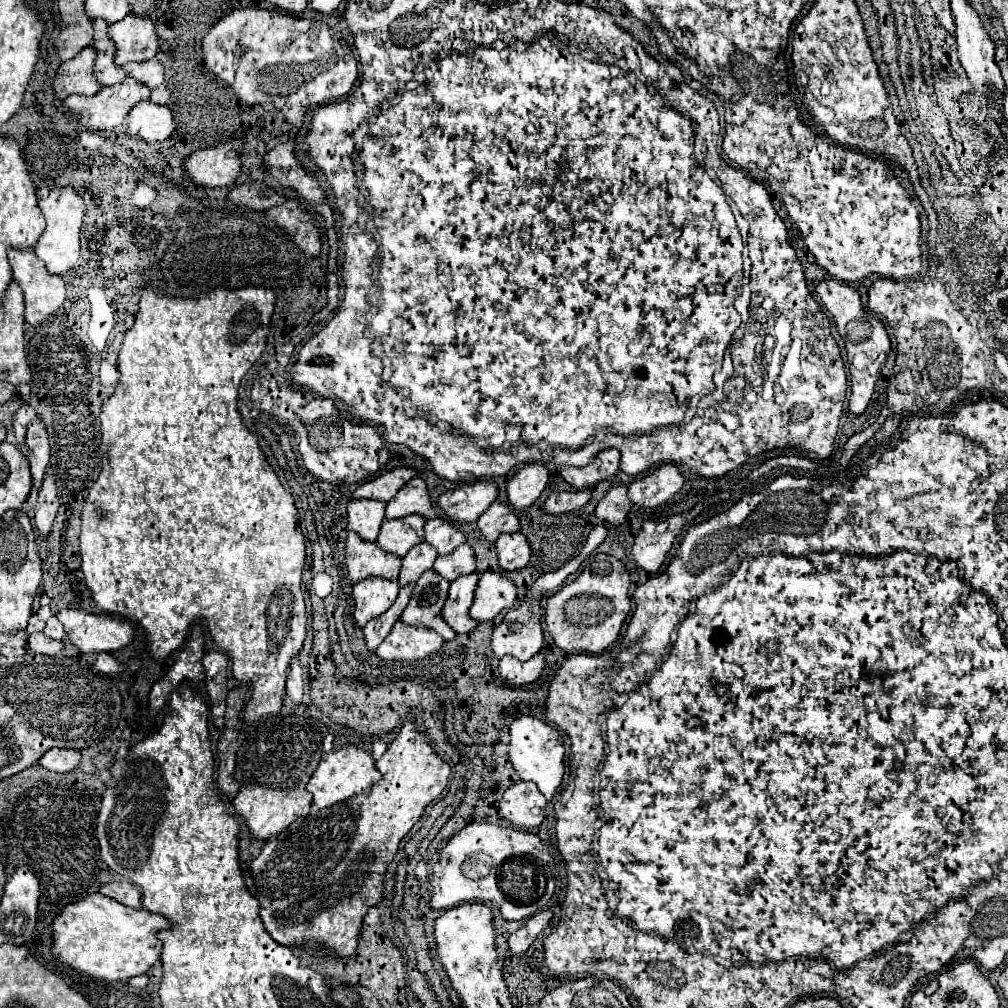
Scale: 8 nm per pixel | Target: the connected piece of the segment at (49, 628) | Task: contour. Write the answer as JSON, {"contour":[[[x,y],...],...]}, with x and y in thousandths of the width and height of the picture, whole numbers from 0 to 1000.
{"contour":[[[50,613],[50,615],[46,617],[46,621],[44,621],[44,629],[50,631],[50,633],[54,633],[54,635],[63,635],[63,631],[65,631],[62,619],[60,619],[56,613]]]}

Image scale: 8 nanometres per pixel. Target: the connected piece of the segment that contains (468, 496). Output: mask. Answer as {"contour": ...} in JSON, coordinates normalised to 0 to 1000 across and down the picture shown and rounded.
{"contour":[[[488,476],[456,480],[448,490],[438,490],[435,502],[448,518],[470,518],[492,496],[494,482]]]}

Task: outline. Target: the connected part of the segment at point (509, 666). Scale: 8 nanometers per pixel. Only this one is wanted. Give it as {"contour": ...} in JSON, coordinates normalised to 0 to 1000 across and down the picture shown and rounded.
{"contour":[[[532,649],[524,657],[516,657],[508,651],[500,651],[500,653],[496,653],[496,669],[504,679],[520,681],[520,679],[528,679],[536,673],[540,659],[542,659],[540,649]]]}

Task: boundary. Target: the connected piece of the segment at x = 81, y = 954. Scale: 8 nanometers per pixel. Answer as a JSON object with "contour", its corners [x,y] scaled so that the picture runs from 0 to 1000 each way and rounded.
{"contour":[[[95,885],[79,895],[67,897],[65,903],[54,913],[52,944],[62,954],[87,968],[107,974],[121,974],[131,968],[145,966],[159,952],[161,933],[157,933],[157,925],[169,919],[171,915],[165,909],[151,907],[143,901],[127,901]]]}

